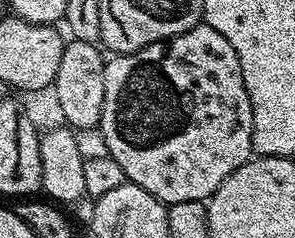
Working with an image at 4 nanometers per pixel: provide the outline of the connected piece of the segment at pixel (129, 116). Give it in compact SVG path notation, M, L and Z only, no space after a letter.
M205 23L193 25L188 31L184 31L175 37L169 37L166 41L157 41L148 47L144 47L135 53L124 53L114 55L105 62L104 71L104 105L103 115L100 124L100 132L109 160L114 160L118 164L118 169L123 173L125 180L132 185L144 187L144 191L152 194L157 201L169 207L176 203L188 203L189 201L205 202L240 167L245 161L252 157L252 103L248 99L248 91L244 87L244 75L240 71L240 59L236 59L236 51L232 51L232 43L220 35L212 26Z

